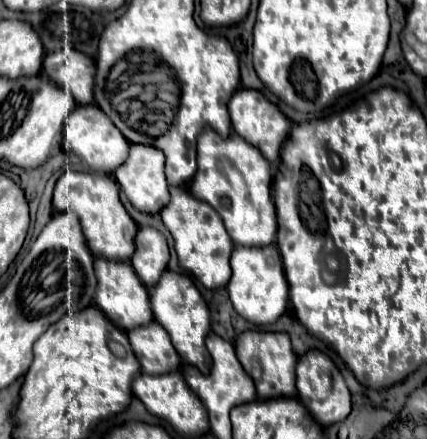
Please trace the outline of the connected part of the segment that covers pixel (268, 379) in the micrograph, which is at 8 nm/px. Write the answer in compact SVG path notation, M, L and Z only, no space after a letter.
M247 330L235 340L237 358L245 368L251 368L251 362L259 362L261 380L257 382L259 398L293 398L295 396L295 364L297 354L291 348L287 332L267 332L267 330Z

